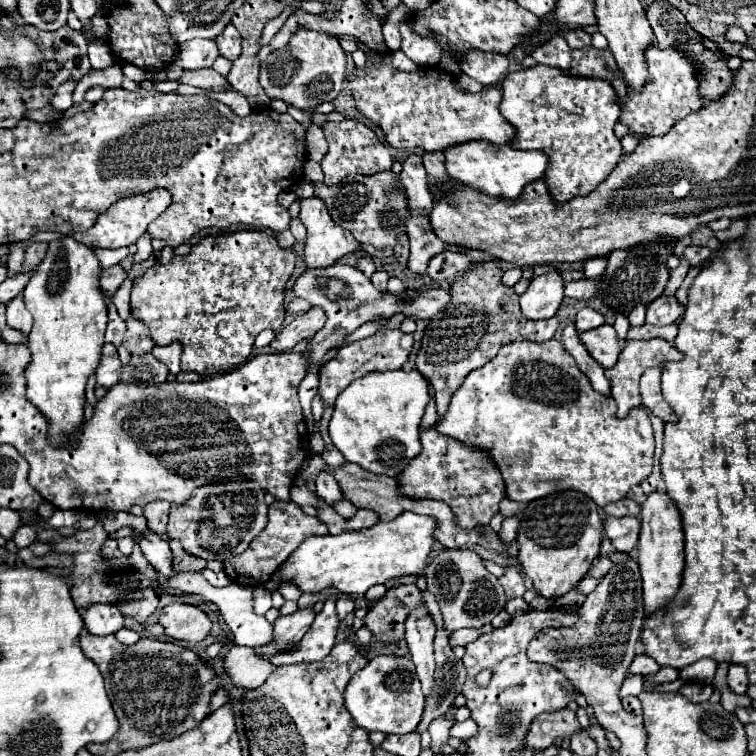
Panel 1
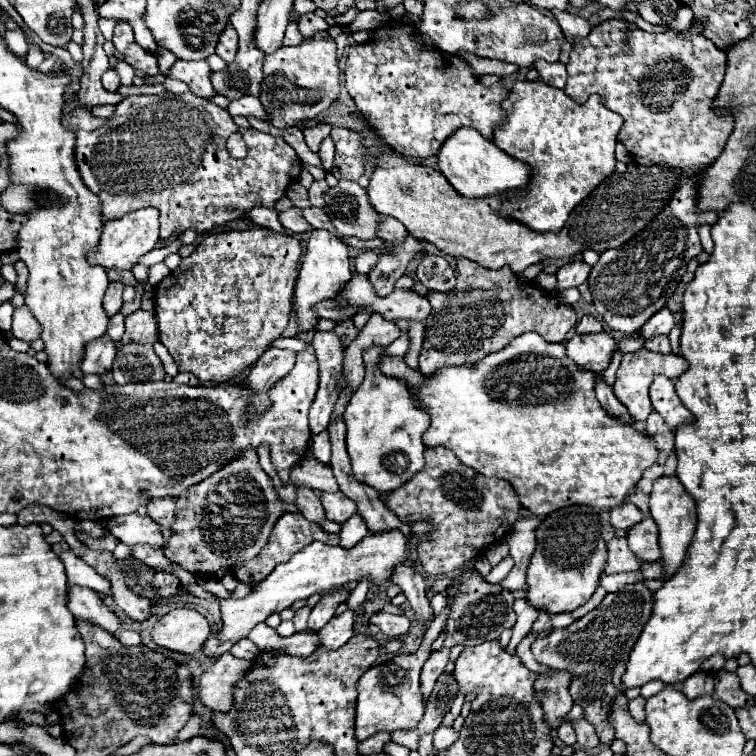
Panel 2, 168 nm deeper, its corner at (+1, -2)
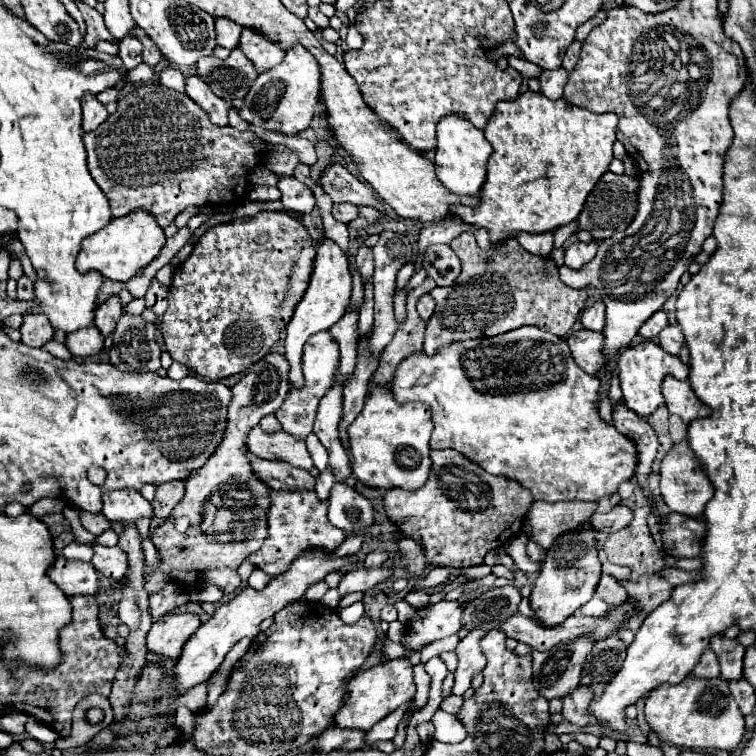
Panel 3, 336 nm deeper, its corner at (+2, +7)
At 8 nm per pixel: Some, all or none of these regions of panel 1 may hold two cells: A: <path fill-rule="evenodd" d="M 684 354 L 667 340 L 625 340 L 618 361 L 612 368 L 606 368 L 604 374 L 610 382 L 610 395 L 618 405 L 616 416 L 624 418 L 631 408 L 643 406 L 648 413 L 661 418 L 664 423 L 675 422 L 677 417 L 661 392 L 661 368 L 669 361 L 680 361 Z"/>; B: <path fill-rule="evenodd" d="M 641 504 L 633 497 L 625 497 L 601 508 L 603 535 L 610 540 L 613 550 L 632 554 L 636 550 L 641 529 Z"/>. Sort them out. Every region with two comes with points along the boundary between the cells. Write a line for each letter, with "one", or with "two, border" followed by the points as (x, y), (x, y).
A: two, border (660, 368), (655, 366), (648, 368), (639, 377), (638, 388), (641, 404)
B: two, border (604, 516), (631, 515), (638, 517)

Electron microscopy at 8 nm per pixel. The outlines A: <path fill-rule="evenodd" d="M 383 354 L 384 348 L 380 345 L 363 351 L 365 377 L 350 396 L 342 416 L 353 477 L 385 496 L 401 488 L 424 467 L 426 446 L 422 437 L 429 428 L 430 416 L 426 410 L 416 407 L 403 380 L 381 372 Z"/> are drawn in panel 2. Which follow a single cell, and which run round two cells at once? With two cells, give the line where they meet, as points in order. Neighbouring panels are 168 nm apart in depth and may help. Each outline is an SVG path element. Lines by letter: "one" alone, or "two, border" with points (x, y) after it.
A: one

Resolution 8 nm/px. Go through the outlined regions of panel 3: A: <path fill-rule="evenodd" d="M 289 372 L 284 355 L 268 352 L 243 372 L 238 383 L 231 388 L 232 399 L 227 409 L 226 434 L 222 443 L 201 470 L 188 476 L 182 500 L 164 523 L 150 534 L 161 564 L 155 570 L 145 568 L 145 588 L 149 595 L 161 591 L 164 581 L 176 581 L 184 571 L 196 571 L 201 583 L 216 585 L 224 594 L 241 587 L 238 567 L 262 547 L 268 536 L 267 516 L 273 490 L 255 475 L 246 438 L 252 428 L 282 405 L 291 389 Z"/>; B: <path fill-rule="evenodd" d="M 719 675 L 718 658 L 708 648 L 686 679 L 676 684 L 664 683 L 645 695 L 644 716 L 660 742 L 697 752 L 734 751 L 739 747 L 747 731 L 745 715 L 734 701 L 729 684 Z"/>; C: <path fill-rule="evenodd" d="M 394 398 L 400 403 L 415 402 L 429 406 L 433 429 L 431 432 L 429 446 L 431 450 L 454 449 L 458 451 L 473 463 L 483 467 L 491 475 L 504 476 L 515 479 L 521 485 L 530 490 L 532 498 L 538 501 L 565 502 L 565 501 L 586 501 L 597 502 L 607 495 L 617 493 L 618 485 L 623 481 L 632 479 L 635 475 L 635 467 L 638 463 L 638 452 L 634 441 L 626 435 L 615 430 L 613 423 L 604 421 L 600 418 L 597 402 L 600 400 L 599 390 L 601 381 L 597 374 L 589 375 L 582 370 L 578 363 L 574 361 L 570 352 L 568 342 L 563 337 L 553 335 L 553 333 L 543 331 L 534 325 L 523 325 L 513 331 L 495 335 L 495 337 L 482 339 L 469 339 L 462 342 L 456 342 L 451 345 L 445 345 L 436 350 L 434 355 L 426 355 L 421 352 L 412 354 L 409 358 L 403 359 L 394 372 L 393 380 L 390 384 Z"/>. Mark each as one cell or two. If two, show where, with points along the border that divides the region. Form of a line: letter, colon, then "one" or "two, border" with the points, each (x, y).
A: one
B: two, border (691, 675), (699, 678), (718, 676)
C: one

